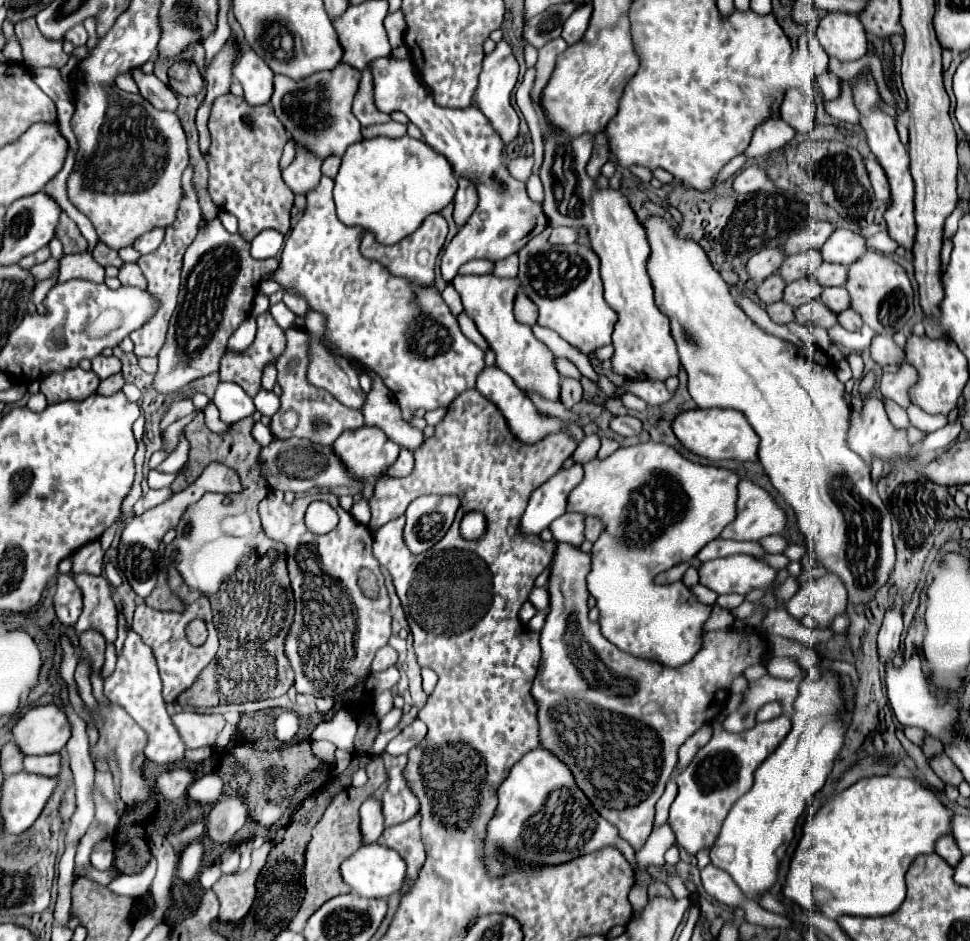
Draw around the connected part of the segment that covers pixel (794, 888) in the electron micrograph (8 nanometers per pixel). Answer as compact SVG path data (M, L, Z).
M870 776L862 778L850 788L830 796L818 808L804 828L804 836L794 850L782 894L806 908L806 896L814 898L818 908L830 908L836 914L850 916L888 916L896 912L906 898L904 874L920 854L934 852L938 836L950 832L950 812L936 798L936 794L910 778Z

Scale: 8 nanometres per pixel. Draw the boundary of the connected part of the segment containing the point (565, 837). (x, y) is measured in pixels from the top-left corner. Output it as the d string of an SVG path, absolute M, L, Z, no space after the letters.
M536 748L524 754L522 760L512 766L506 780L498 786L498 808L492 820L488 822L488 830L484 838L484 864L486 864L488 876L498 878L510 872L510 866L504 860L498 860L498 854L516 858L516 866L522 866L522 868L524 866L558 866L578 856L604 848L606 840L610 840L610 844L618 848L618 830L610 822L600 818L600 814L592 808L584 792L574 784L572 772L554 754L542 748Z

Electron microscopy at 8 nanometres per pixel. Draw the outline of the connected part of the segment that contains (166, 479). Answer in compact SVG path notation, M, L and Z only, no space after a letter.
M150 470L148 473L148 485L151 489L160 489L164 486L170 486L176 474L160 473L156 470Z

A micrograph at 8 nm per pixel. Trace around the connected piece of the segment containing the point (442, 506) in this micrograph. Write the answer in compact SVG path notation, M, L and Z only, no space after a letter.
M422 496L416 498L406 510L404 540L412 554L422 554L432 548L448 532L456 510L458 498L454 496Z

